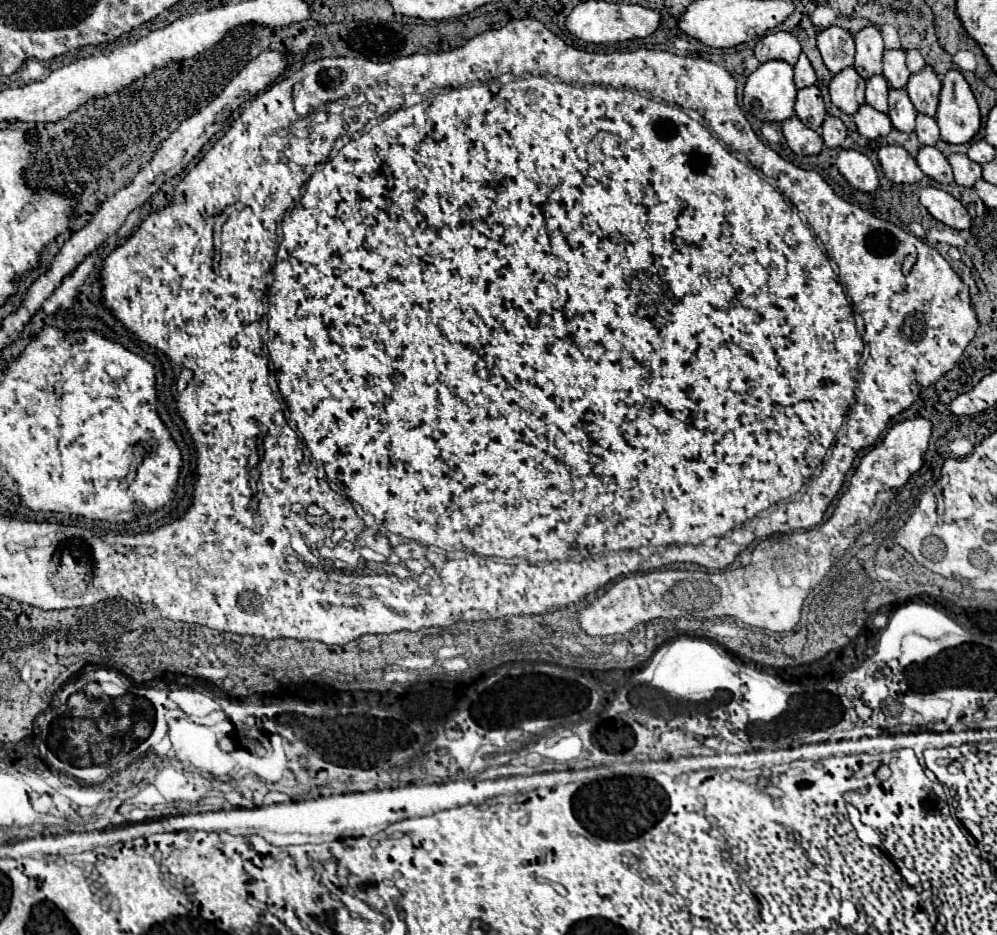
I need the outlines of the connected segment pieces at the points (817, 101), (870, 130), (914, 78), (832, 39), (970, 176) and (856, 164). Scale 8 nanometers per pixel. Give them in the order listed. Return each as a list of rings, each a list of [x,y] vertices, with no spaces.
[[[809,86],[809,88],[801,88],[797,92],[797,102],[795,102],[795,112],[797,116],[813,130],[821,130],[821,124],[825,120],[825,104],[823,104],[823,96],[821,90],[817,86]]]
[[[869,104],[859,106],[859,110],[853,114],[853,120],[857,124],[859,134],[869,140],[875,140],[879,136],[887,136],[893,128],[889,116],[883,112],[877,112],[875,108],[869,108]]]
[[[929,64],[923,66],[919,72],[911,74],[909,84],[907,84],[907,94],[917,112],[935,116],[939,92],[941,92],[941,80]]]
[[[829,26],[821,30],[821,34],[817,36],[817,48],[819,46],[821,46],[823,62],[833,74],[853,64],[855,40],[853,40],[853,34],[847,32],[845,28]]]
[[[951,154],[949,164],[955,174],[955,182],[959,186],[973,186],[981,178],[981,166],[969,160],[967,154]]]
[[[853,148],[841,150],[839,158],[837,158],[837,168],[849,180],[851,186],[855,186],[863,192],[875,192],[879,178],[877,178],[875,166],[863,152],[853,150]]]

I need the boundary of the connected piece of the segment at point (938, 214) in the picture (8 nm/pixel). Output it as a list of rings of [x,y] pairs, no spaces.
[[[923,186],[919,188],[919,200],[929,210],[929,214],[939,222],[955,230],[965,230],[971,226],[971,216],[967,208],[949,192],[935,186]]]

